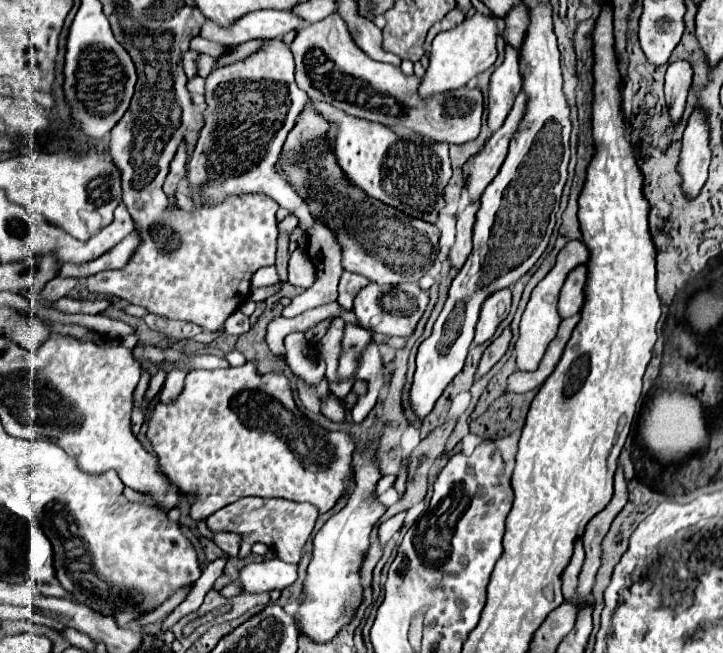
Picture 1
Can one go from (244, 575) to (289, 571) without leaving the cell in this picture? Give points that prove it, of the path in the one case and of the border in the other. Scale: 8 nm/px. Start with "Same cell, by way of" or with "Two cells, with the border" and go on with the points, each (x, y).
Same cell, by way of (267, 575)

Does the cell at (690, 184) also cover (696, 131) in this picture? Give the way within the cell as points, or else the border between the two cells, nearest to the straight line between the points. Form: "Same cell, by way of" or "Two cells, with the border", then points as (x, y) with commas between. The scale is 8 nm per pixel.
Same cell, by way of (692, 158)

